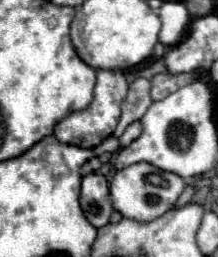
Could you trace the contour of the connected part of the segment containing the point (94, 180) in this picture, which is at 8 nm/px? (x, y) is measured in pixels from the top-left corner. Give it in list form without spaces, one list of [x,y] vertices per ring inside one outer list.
[[[89,173],[83,177],[81,209],[93,227],[99,229],[99,227],[109,223],[113,207],[111,207],[111,199],[109,199],[109,185],[107,185],[107,179],[103,175]]]

